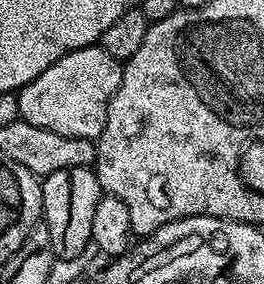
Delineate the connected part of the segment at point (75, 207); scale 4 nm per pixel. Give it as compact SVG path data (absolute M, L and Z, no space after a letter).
M63 167L63 171L55 171L51 175L47 175L41 181L41 211L43 214L43 223L47 227L47 231L51 231L51 247L53 248L53 256L57 259L75 259L82 256L86 251L85 248L90 248L93 236L91 235L91 223L95 216L95 207L99 207L99 199L103 195L103 190L100 183L97 181L96 172L90 167Z

